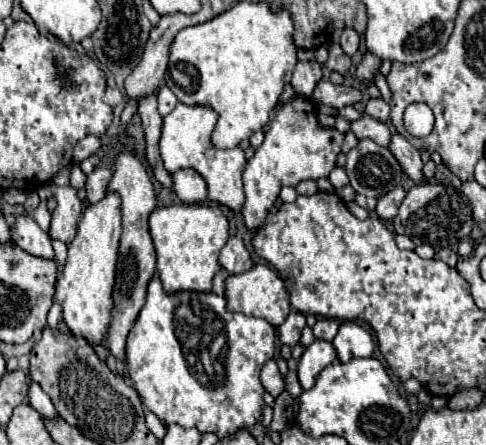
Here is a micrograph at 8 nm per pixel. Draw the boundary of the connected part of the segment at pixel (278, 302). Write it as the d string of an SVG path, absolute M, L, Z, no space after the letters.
M253 265L249 271L245 271L241 275L231 275L225 281L225 287L227 287L225 297L229 301L227 309L231 309L231 311L239 311L249 317L261 317L261 319L269 321L273 327L281 325L287 319L287 315L291 313L287 285L279 277L279 273L269 265Z

